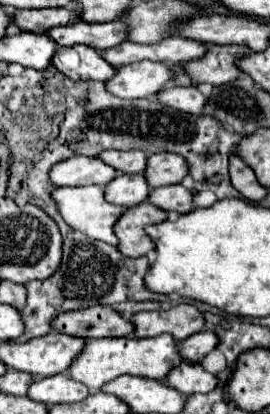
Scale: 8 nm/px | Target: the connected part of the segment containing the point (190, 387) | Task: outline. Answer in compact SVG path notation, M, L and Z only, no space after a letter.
M180 363L178 367L174 367L166 379L162 381L164 385L180 391L184 397L194 395L194 393L208 393L216 387L216 377L208 371L204 371L202 365L198 363Z

